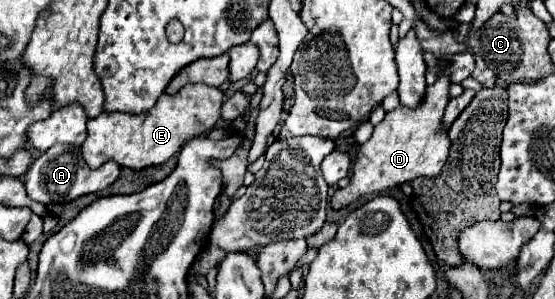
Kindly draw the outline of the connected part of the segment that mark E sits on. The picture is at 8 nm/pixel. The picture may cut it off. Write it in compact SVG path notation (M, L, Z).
M187 84L173 96L163 94L157 100L157 104L149 112L143 112L141 116L125 116L123 112L119 112L119 114L117 112L101 112L99 116L89 118L89 132L87 132L85 142L81 144L83 158L91 168L99 168L107 160L115 160L119 166L127 166L131 170L159 166L159 164L167 162L173 154L177 154L187 140L191 140L203 132L209 132L217 124L217 120L221 118L223 98L225 98L225 94L221 88L213 88L213 86L205 86L205 84Z

